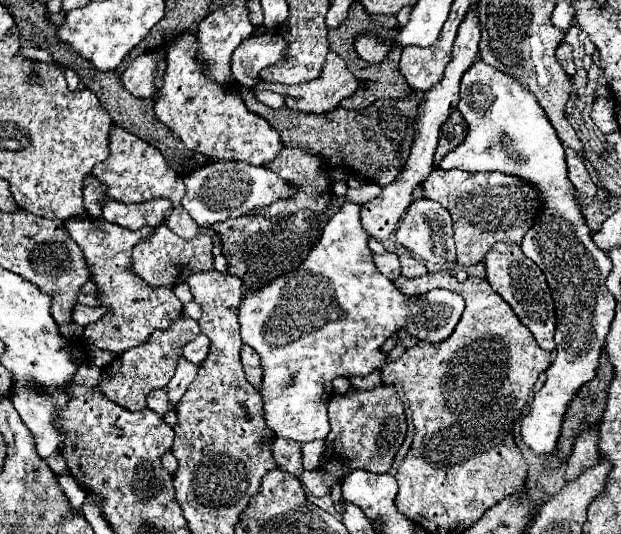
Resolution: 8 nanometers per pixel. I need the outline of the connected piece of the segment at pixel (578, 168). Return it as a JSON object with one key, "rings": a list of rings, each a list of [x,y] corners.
{"rings":[[[579,156],[567,158],[567,166],[569,166],[569,180],[573,182],[573,186],[585,196],[597,196],[597,186],[593,184],[583,160]]]}

